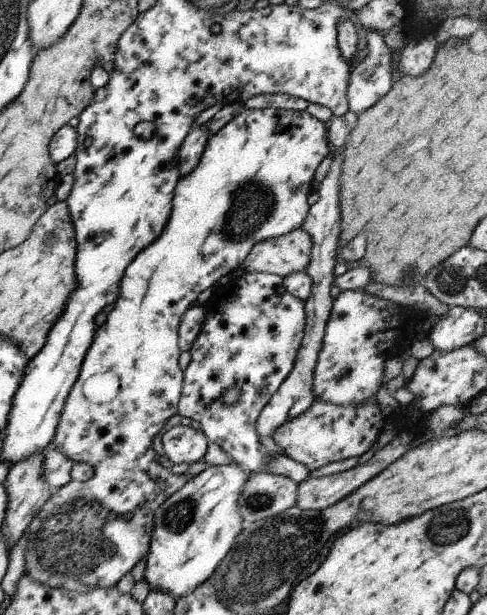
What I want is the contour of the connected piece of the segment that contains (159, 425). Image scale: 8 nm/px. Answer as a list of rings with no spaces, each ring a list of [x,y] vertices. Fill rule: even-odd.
[[[246,108],[237,114],[226,126],[223,126],[211,139],[204,149],[202,158],[198,166],[186,176],[182,176],[176,185],[173,201],[171,202],[171,215],[168,223],[164,227],[162,234],[145,249],[142,249],[136,258],[126,267],[124,276],[120,283],[120,292],[115,300],[112,311],[107,313],[107,319],[102,327],[98,328],[93,338],[93,343],[88,349],[84,362],[81,366],[78,380],[74,383],[74,388],[70,391],[67,398],[62,416],[57,426],[52,446],[61,450],[75,463],[85,463],[92,467],[94,475],[88,481],[78,482],[71,480],[60,490],[48,499],[42,510],[36,515],[28,530],[28,544],[26,553],[26,574],[30,578],[46,582],[52,588],[66,588],[78,592],[91,591],[98,588],[114,588],[120,579],[130,572],[140,561],[141,557],[149,553],[151,532],[153,531],[154,513],[162,503],[179,491],[188,481],[187,472],[183,475],[174,475],[160,465],[157,455],[152,447],[152,442],[157,434],[164,428],[166,421],[178,414],[178,403],[181,397],[183,385],[183,372],[180,369],[179,359],[181,350],[179,349],[179,324],[185,312],[190,308],[194,301],[203,291],[214,287],[215,283],[222,277],[231,276],[237,269],[245,263],[246,257],[259,242],[278,238],[292,231],[298,230],[306,220],[310,212],[308,197],[314,191],[312,181],[315,180],[315,172],[324,158],[331,154],[329,143],[327,142],[327,128],[322,121],[315,119],[307,111],[278,110],[275,108],[249,109]]]

